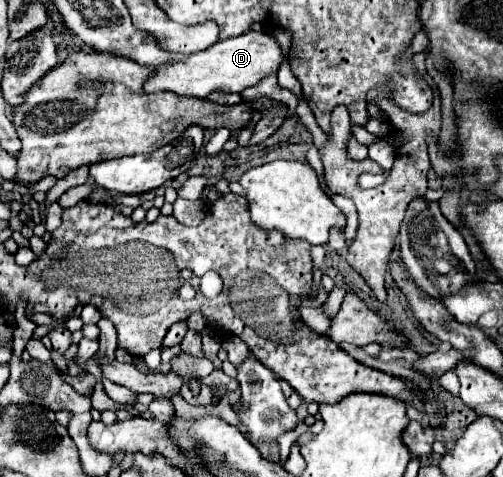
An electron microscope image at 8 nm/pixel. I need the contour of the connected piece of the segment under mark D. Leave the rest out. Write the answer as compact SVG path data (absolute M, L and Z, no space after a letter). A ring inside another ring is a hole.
M249 31L227 41L217 41L205 51L183 57L169 65L157 67L153 77L147 81L147 91L173 91L187 97L207 97L213 91L223 93L241 93L247 87L257 85L261 79L279 71L281 63L287 61L287 55L281 51L277 39L263 31Z

